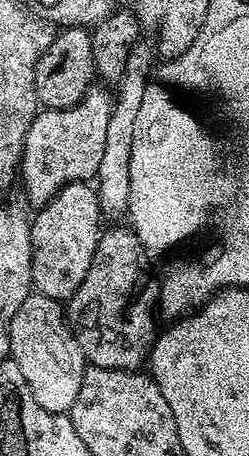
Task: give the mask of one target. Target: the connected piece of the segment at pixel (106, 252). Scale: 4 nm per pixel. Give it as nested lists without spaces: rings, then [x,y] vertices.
[[[125,224],[110,225],[113,227],[98,240],[91,268],[68,300],[67,321],[89,366],[137,372],[144,367],[141,365],[145,357],[147,362],[155,342],[153,314],[145,302],[158,301],[158,279],[149,271],[150,263],[137,235],[128,225],[121,225]]]

